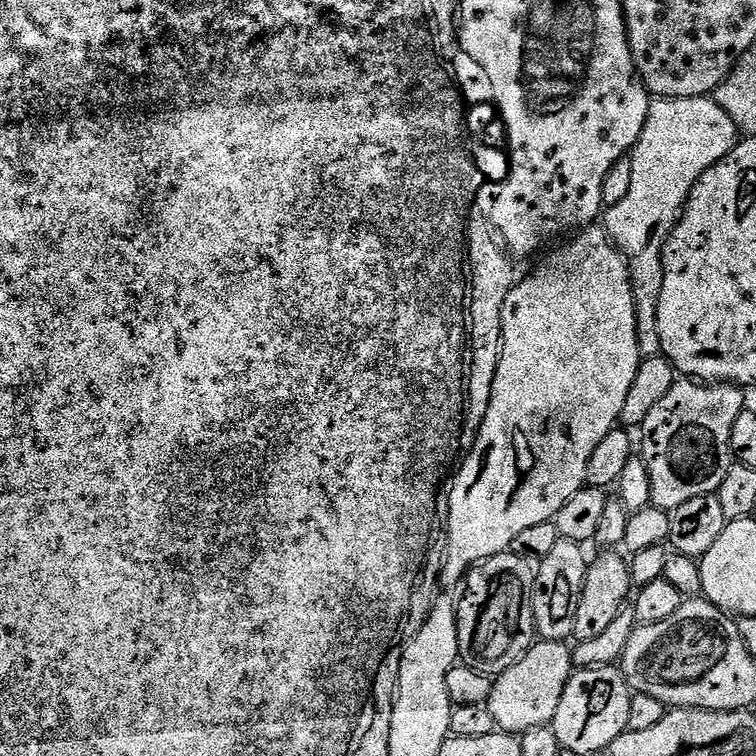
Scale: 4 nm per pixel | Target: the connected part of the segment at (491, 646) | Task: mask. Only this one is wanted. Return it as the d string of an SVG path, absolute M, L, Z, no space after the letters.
M510 550L469 570L456 606L459 663L495 678L532 649L538 640L532 605L535 577L533 565Z

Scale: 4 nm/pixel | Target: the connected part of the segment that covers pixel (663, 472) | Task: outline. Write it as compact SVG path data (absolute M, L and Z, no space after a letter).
M680 378L662 402L654 402L654 410L646 414L646 422L638 429L638 452L644 455L648 471L651 507L670 514L690 498L719 493L734 463L731 432L746 410L744 392L743 387L734 384Z

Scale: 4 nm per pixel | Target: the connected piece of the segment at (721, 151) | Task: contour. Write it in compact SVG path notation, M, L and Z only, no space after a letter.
M665 96L653 99L648 105L646 126L630 153L634 166L630 191L618 206L607 206L602 216L604 231L624 255L630 270L641 357L661 355L658 298L662 298L662 254L668 235L684 213L688 195L698 178L702 178L710 166L726 158L726 154L736 148L741 136L734 118L730 118L712 96Z

